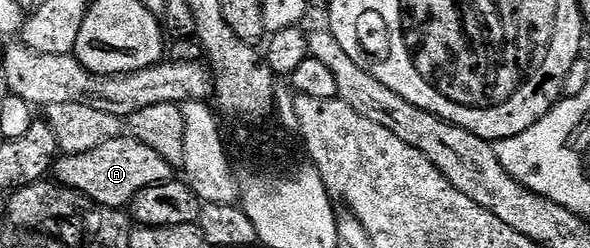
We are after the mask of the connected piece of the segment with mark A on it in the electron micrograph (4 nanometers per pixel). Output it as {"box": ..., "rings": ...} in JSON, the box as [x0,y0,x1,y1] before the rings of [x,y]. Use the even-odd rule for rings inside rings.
{"box":[57,136,175,208],"rings":[[[119,136],[92,148],[87,154],[63,157],[57,163],[57,181],[99,206],[126,208],[142,189],[169,182],[175,177],[173,168],[156,151],[151,143],[139,141],[134,136]]]}

